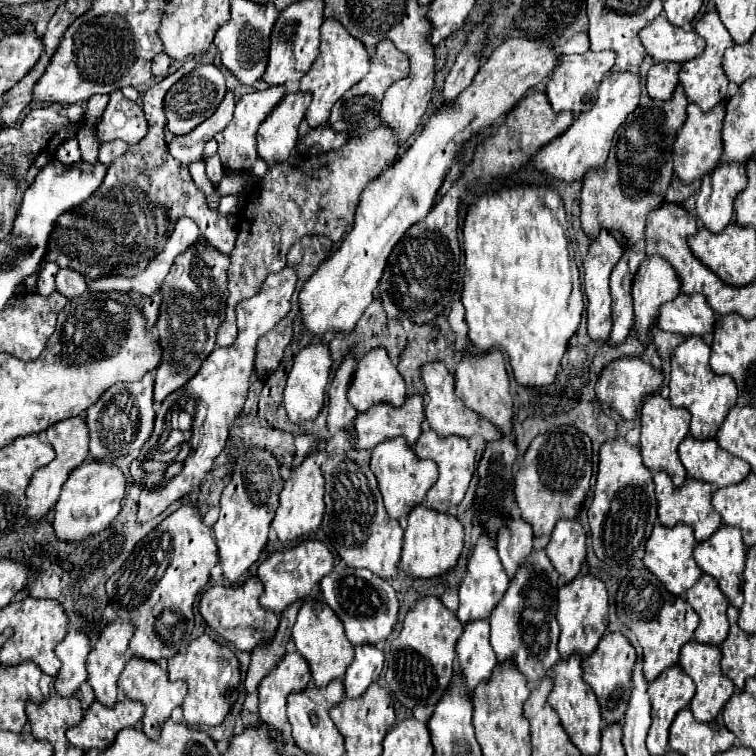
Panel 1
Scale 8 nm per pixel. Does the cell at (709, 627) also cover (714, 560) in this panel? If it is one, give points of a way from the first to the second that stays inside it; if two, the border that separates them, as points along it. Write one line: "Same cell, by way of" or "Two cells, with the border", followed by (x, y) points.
Two cells, with the border (703, 573), (712, 576), (712, 578), (718, 583), (720, 590), (726, 595), (726, 598), (730, 601), (731, 605)

